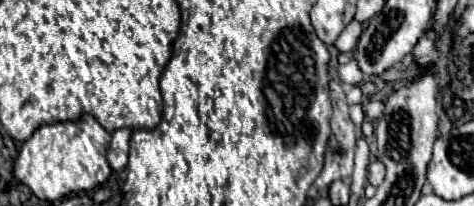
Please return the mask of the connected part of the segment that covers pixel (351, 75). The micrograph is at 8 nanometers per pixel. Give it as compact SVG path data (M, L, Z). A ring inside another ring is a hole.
M352 59L346 65L338 65L338 75L340 75L340 81L348 83L348 85L358 85L364 79L362 71L356 65L356 59Z

